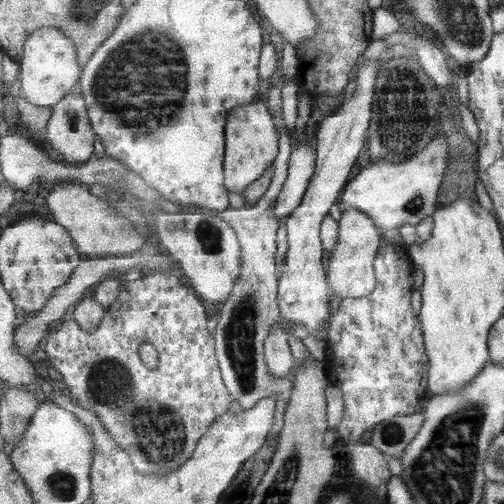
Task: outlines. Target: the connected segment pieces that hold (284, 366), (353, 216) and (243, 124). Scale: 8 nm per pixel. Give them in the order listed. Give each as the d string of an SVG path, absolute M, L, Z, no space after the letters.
M275 325L265 340L264 354L267 368L271 376L279 380L288 378L291 368L295 366L293 352L289 348L290 335L281 325Z
M355 207L342 209L340 221L340 237L337 246L329 255L328 281L333 288L333 296L341 299L347 297L363 298L376 289L376 256L384 240L382 230L365 212Z
M262 103L235 107L228 114L226 128L226 153L224 160L225 186L231 193L243 194L271 167L280 153L280 134L269 108Z

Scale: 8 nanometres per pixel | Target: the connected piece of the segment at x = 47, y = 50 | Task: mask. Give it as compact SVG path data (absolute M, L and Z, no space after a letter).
M38 28L25 43L25 54L20 64L20 86L22 95L40 108L54 107L70 93L77 91L82 69L78 60L76 44L59 28Z

